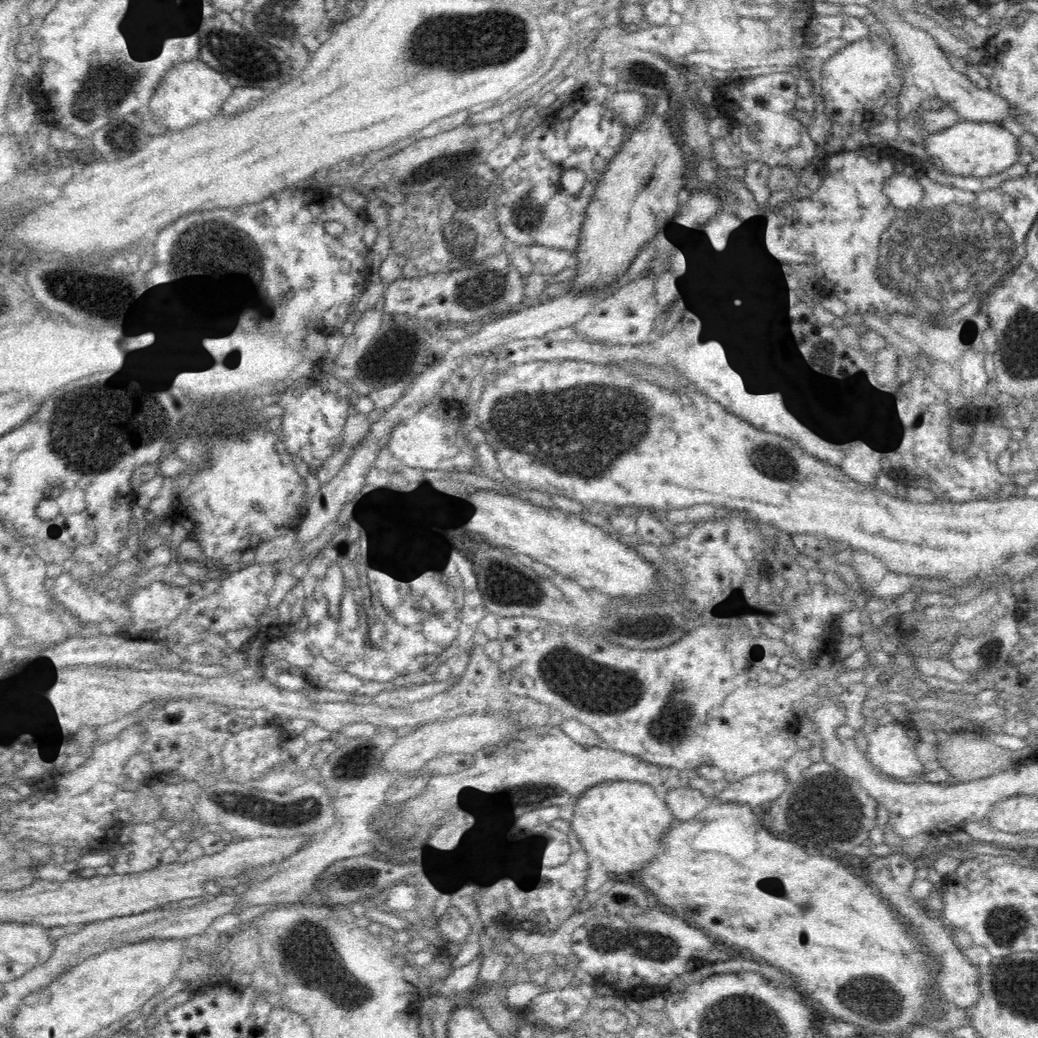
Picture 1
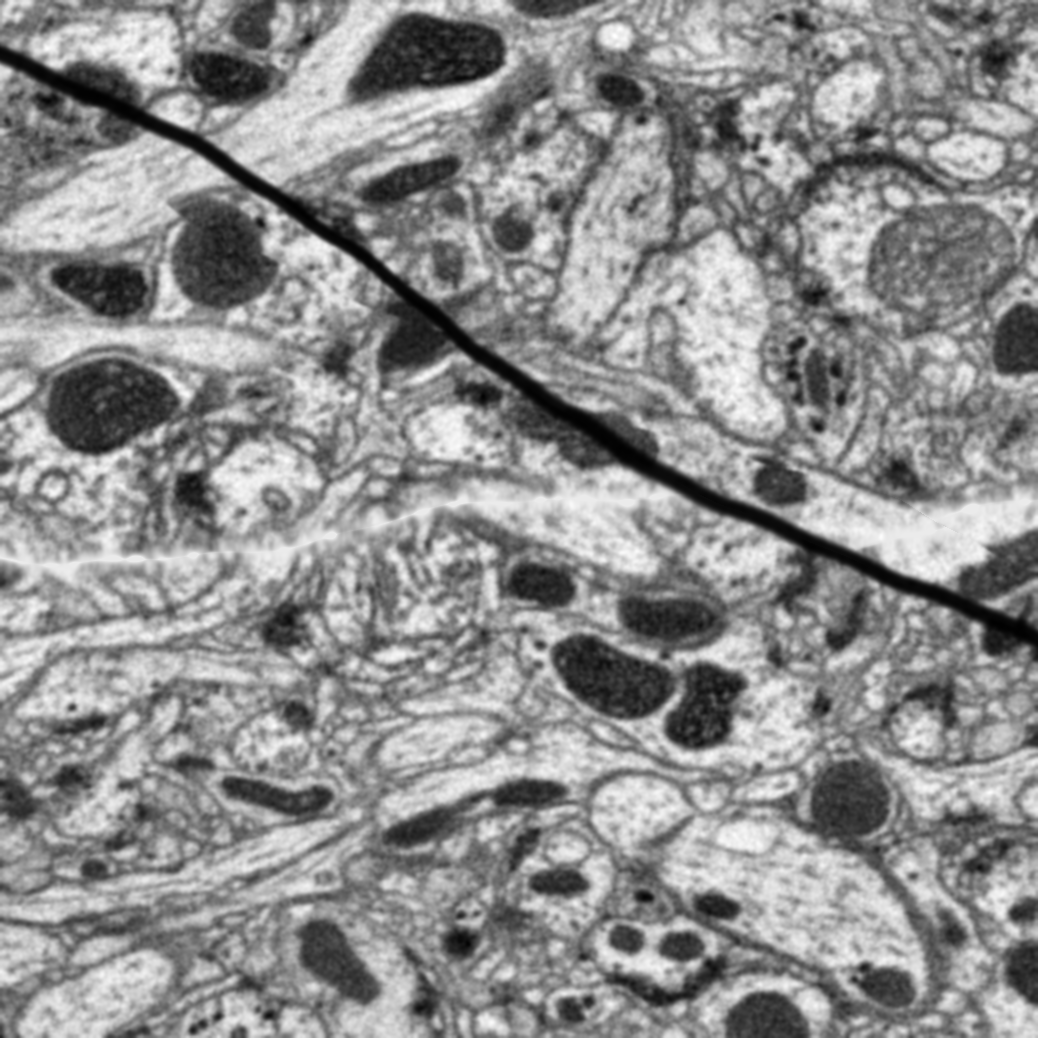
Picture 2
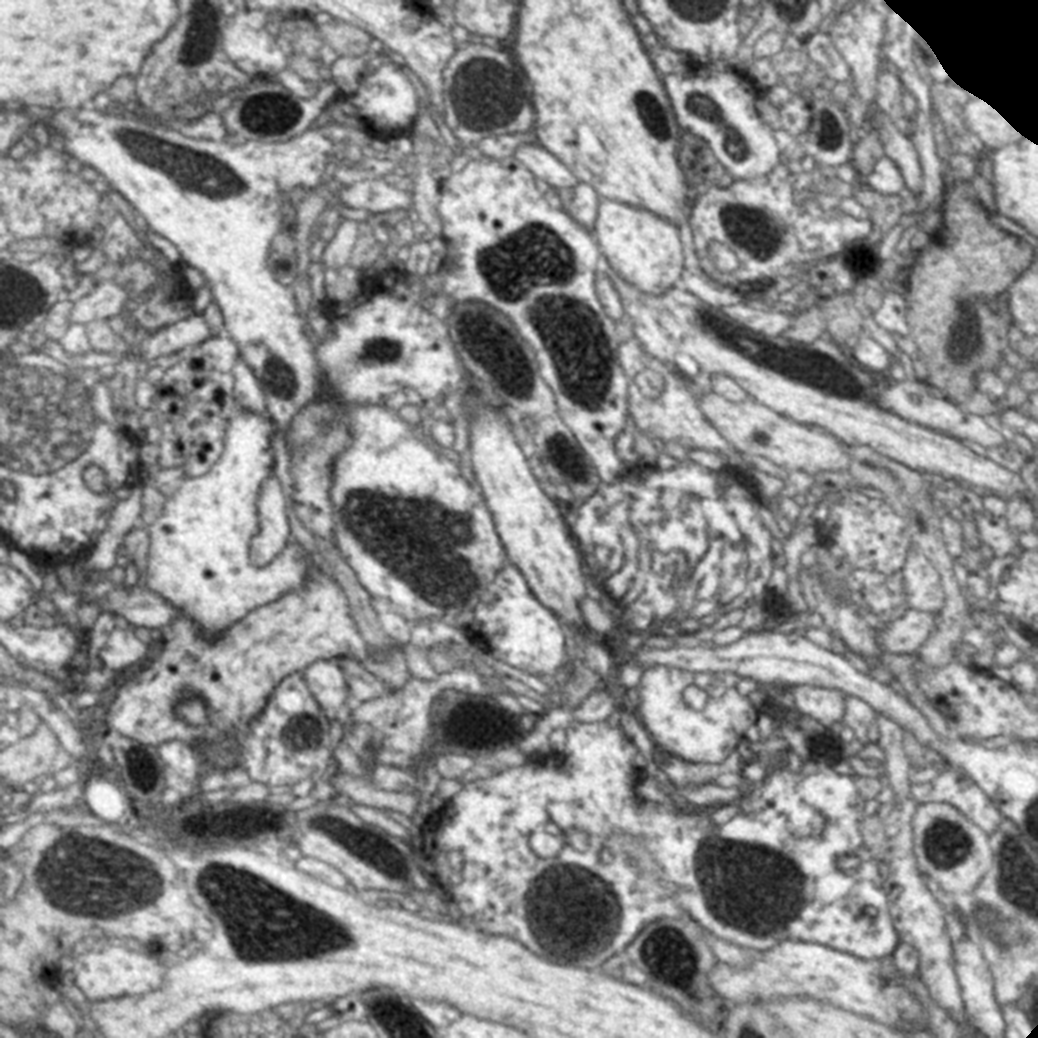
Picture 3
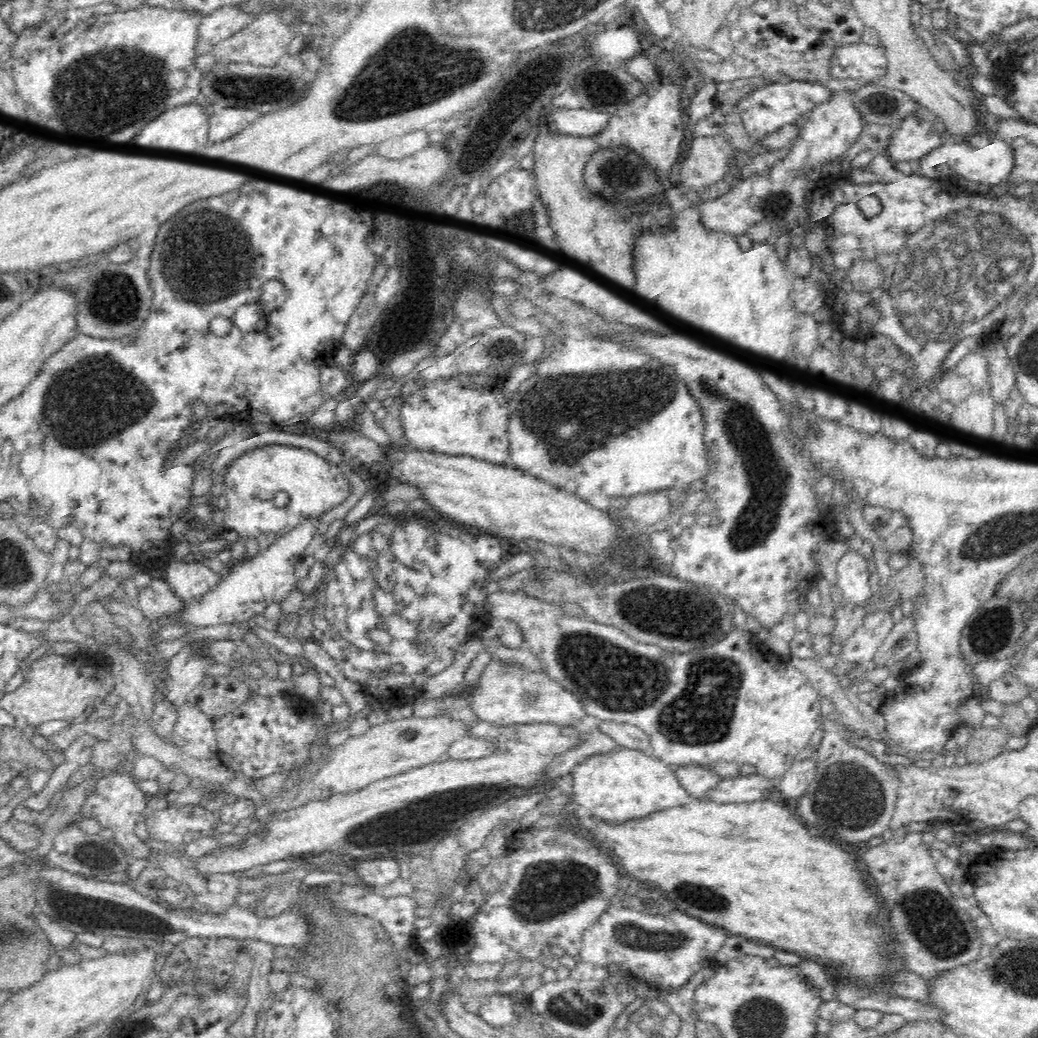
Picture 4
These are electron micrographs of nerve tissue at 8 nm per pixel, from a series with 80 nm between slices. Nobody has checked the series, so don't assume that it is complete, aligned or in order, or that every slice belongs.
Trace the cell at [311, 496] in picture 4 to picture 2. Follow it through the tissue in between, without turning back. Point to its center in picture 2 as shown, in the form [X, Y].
[235, 491]

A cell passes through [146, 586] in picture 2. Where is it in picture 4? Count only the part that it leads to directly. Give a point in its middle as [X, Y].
[157, 602]

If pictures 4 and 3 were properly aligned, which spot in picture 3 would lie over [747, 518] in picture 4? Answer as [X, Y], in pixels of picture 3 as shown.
[377, 361]

